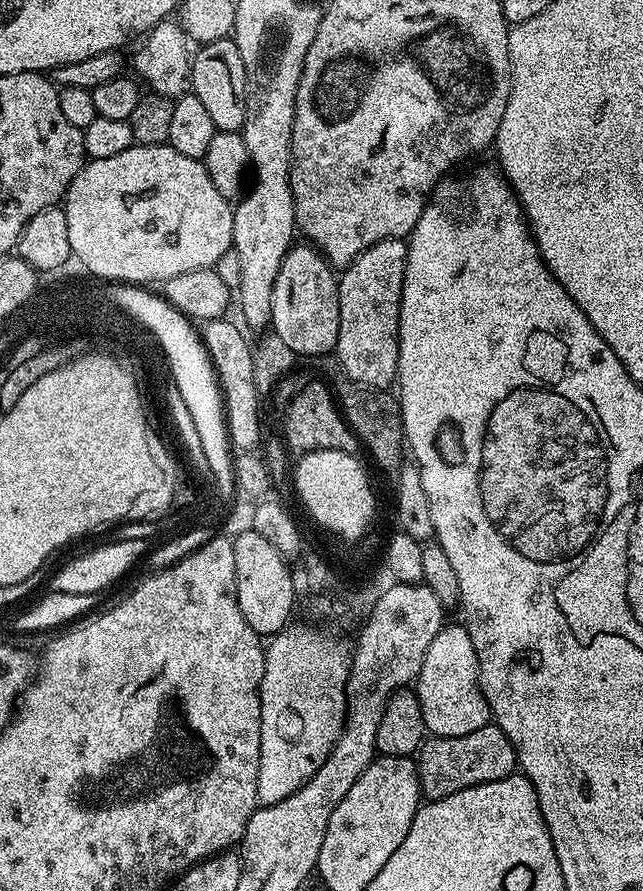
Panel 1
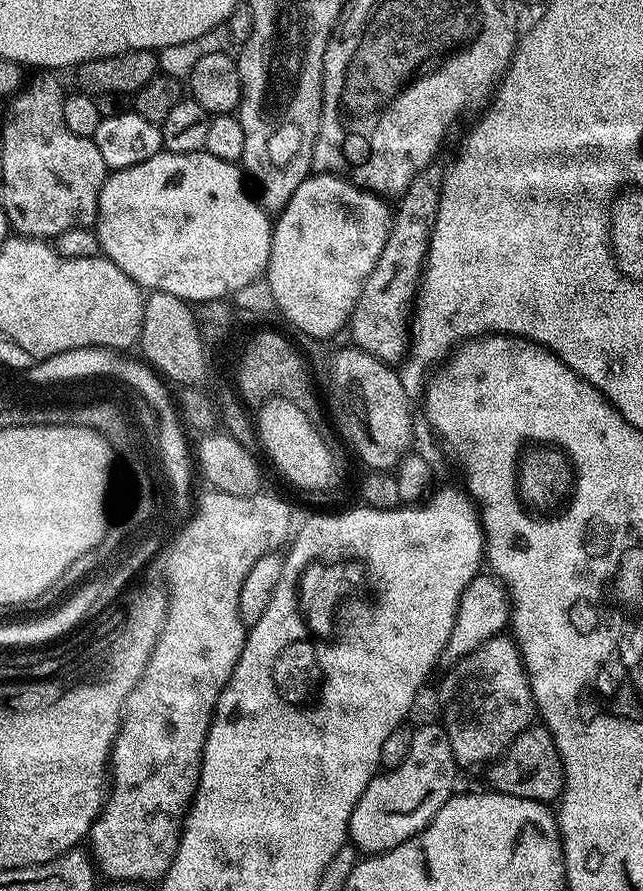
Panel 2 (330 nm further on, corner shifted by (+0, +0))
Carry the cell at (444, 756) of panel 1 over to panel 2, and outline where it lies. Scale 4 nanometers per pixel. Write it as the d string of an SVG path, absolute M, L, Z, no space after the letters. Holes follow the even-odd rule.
M540 722L533 723L532 727L518 734L502 758L497 759L487 772L495 791L518 798L530 798L539 804L559 801L560 793L564 790L564 759L560 757L552 732Z

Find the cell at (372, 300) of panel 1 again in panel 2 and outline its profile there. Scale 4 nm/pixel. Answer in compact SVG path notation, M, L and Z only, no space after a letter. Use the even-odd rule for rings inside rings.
M443 163L427 164L399 197L400 209L395 209L390 238L386 238L386 246L382 248L370 278L366 278L356 309L352 311L351 343L386 364L399 365L410 343L410 305L417 295L422 265L428 255L428 240L438 214L440 186L445 171Z

